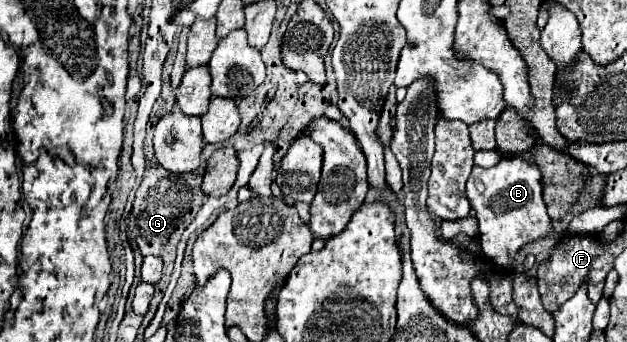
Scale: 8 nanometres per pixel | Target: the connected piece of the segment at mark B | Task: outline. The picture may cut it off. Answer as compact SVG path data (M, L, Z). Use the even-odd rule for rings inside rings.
M520 156L514 158L502 158L494 168L478 168L474 166L470 172L470 178L466 182L466 196L470 200L470 206L478 218L480 224L480 246L488 260L494 260L494 264L510 268L510 260L516 254L518 248L524 244L551 237L553 233L552 220L546 212L546 204L542 200L542 188L540 188L540 172L538 168L526 164Z

